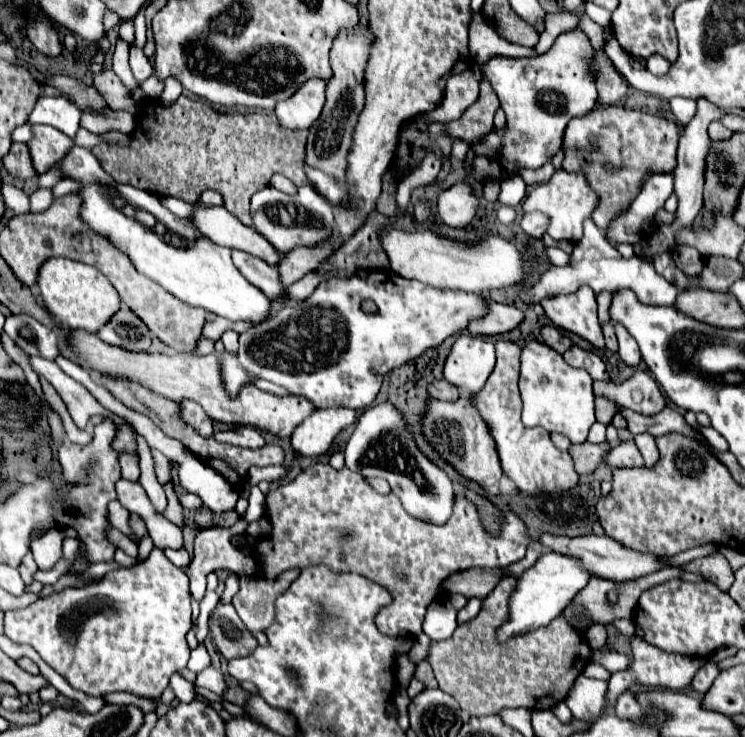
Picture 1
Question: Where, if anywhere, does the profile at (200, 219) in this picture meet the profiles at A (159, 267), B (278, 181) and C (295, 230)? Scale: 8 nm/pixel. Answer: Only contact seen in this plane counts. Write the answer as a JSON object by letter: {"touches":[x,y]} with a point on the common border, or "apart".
{"A":{"touches":[209,237]},"B":"apart","C":{"touches":[267,240]}}

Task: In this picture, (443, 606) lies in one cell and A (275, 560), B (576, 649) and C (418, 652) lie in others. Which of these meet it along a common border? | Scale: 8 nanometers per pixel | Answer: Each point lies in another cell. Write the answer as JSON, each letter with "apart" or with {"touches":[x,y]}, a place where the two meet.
{"A":{"touches":[426,610]},"B":{"touches":[448,638]},"C":{"touches":[427,635]}}

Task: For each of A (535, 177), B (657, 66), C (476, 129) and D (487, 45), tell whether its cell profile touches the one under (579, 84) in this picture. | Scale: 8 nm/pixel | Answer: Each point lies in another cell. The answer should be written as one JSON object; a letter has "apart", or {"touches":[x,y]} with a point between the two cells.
{"A":{"touches":[532,168]},"B":"apart","C":{"touches":[492,89]},"D":{"touches":[508,56]}}

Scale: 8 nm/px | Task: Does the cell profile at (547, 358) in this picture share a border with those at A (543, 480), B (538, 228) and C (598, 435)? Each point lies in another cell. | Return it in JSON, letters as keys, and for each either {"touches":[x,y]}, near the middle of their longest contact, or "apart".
{"A":{"touches":[521,399]},"B":"apart","C":{"touches":[588,430]}}

